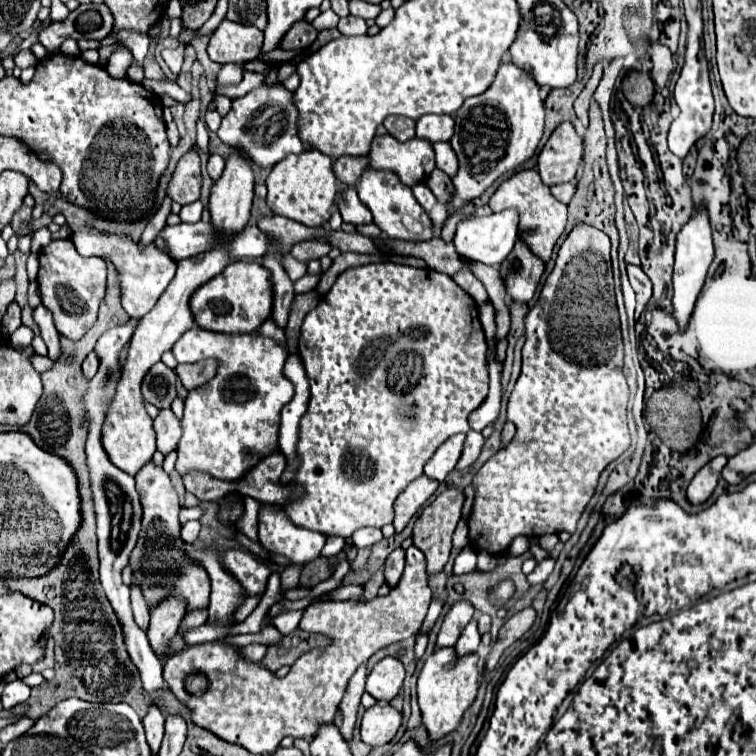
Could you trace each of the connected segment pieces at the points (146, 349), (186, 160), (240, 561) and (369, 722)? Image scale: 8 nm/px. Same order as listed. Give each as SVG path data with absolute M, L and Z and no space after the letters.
M216 249L210 253L202 253L198 257L190 257L186 261L178 261L176 277L172 279L172 283L168 285L164 295L158 299L156 307L140 319L140 325L136 327L136 331L130 339L128 357L122 365L122 377L118 381L116 395L114 395L110 409L106 413L106 419L102 423L104 451L106 451L106 455L110 455L110 461L118 469L126 471L128 475L136 475L146 465L146 461L150 461L152 455L156 453L156 433L152 427L152 417L144 409L144 399L142 399L142 391L140 391L142 379L150 371L150 367L160 361L162 353L170 351L174 347L174 343L188 329L192 329L196 325L194 317L190 313L190 297L198 287L202 287L206 281L210 281L212 277L222 273L222 269L228 265L228 261L230 261L230 257L226 255L224 249Z
M188 151L176 165L172 179L166 187L166 195L180 203L188 205L200 199L200 157L194 151Z
M226 549L222 553L222 565L234 579L238 579L246 597L262 595L266 591L272 569L254 555L240 549Z
M376 703L374 707L366 709L362 717L360 737L370 747L386 745L394 739L400 725L402 725L402 713L398 709L394 709L390 703L386 705Z

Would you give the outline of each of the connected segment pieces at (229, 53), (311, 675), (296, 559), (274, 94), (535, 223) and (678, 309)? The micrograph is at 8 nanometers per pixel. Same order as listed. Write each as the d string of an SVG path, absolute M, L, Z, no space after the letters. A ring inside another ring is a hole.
M222 21L208 43L208 55L212 61L224 63L246 63L260 55L262 31L250 25L238 25L234 21Z
M410 545L406 549L404 577L386 597L376 597L372 601L312 603L302 613L299 623L302 630L324 634L333 641L326 649L312 649L302 655L290 667L286 677L276 677L260 663L242 661L242 657L238 657L238 647L224 641L190 645L188 649L170 655L164 663L164 677L168 689L190 709L192 721L202 729L208 729L228 743L242 745L254 755L274 753L284 737L312 739L320 725L332 723L346 685L358 665L366 663L376 651L390 643L416 637L430 601L424 553ZM192 673L206 673L210 681L210 689L202 697L188 695L184 689L184 681Z
M264 505L258 513L258 539L264 549L276 555L286 555L292 563L310 563L320 557L326 543L322 533L290 525L290 521L286 521L278 509L270 509L270 505Z
M264 85L232 101L232 109L222 119L218 137L230 147L240 145L256 165L272 167L290 153L302 153L310 149L306 143L300 141L296 121L298 121L298 111L292 105L292 93L284 89L284 85L274 85L274 87Z
M522 169L522 171L512 173L512 177L508 177L504 183L500 183L496 193L490 197L490 209L494 213L504 211L504 209L516 209L520 213L520 237L522 237L522 241L530 247L530 251L536 257L540 257L544 263L548 263L552 249L566 227L566 205L560 203L550 193L548 185L542 185L538 171Z
M700 209L692 215L692 219L682 227L676 239L676 263L674 263L674 297L672 297L672 317L676 319L678 327L684 331L688 327L688 319L694 311L694 303L698 299L698 293L702 291L702 285L706 281L708 267L714 259L714 245L712 245L712 231L708 223L706 209Z

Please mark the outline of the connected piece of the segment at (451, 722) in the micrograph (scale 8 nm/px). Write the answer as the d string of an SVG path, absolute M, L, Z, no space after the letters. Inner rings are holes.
M436 649L432 657L426 659L418 675L418 705L422 711L422 725L432 741L446 737L460 727L464 711L476 699L478 679L478 655L466 655L458 659L454 649Z

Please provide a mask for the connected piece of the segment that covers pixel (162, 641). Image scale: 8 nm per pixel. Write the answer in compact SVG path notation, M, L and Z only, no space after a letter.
M166 597L158 607L150 609L150 625L148 625L148 641L154 645L154 653L168 655L172 653L172 637L176 635L182 619L186 615L186 601L182 597Z

